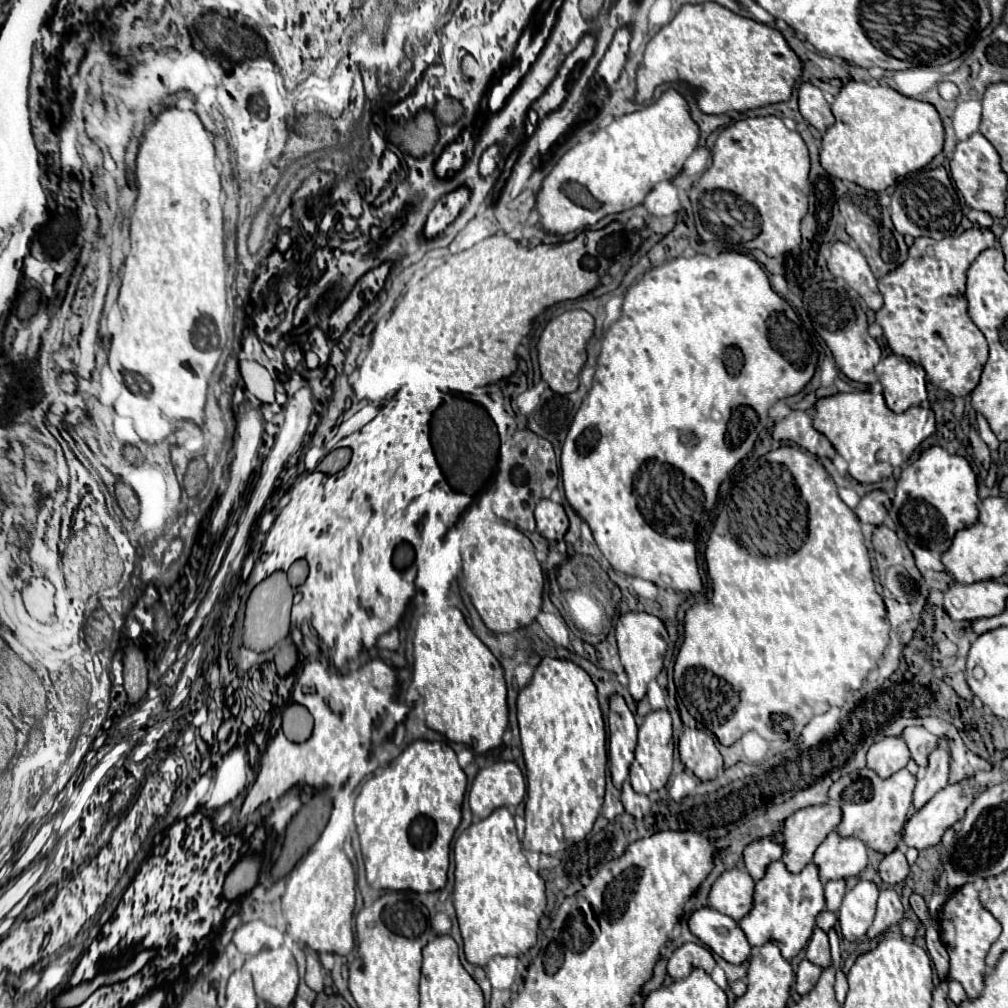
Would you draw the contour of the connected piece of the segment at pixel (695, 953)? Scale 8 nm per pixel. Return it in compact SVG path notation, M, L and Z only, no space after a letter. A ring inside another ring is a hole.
M685 943L683 947L675 949L675 953L671 955L671 959L667 963L667 973L673 979L683 979L695 967L701 967L707 973L711 973L715 965L717 963L715 963L715 959L713 959L709 949L705 949L703 945L697 945L697 943Z

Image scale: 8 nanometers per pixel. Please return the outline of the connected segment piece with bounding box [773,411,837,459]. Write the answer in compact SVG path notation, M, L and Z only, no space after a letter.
M791 411L785 419L775 423L773 437L777 441L797 443L817 457L833 459L837 455L831 441L813 427L813 417L807 411Z

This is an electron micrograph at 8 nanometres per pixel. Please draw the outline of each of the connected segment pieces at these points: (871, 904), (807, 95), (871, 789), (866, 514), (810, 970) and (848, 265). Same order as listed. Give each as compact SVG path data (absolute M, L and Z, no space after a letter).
M859 881L851 891L845 893L839 909L839 927L847 941L859 941L865 937L875 917L879 889L871 881Z
M801 83L799 87L799 111L803 119L821 133L835 123L831 107L825 101L821 89L817 89L811 83Z
M871 769L855 771L841 781L833 783L829 789L831 801L839 803L843 809L843 819L837 827L839 835L843 837L857 837L867 847L879 851L879 853L893 853L895 849L901 849L901 837L903 837L903 825L907 821L907 813L911 807L911 795L913 787L917 783L917 777L909 773L907 769L897 771L895 775L881 779Z
M871 491L867 493L861 503L857 505L855 513L861 523L871 523L871 525L881 525L885 515L887 515L887 495L883 491Z
M803 959L801 961L801 965L799 965L799 969L797 969L797 981L795 981L795 991L799 993L799 995L805 995L805 993L809 993L811 989L813 989L813 985L819 981L819 975L821 975L821 967L817 967L817 965L813 965L813 963L809 963L807 959Z
M835 243L831 247L831 257L827 261L827 267L833 277L841 277L847 281L849 287L853 287L873 311L879 311L883 305L883 297L877 289L877 279L871 273L867 259L861 251L851 249L847 243Z

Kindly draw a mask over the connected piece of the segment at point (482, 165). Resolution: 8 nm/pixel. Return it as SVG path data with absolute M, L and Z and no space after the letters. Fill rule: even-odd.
M491 145L479 159L479 175L481 177L491 175L493 169L497 167L497 163L499 163L499 157L501 157L501 147L499 145Z

